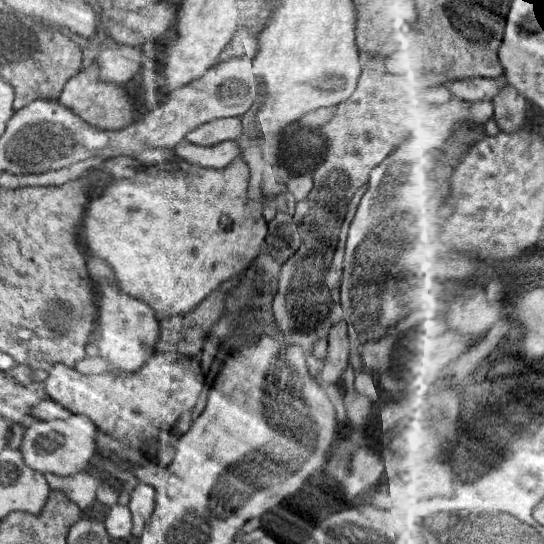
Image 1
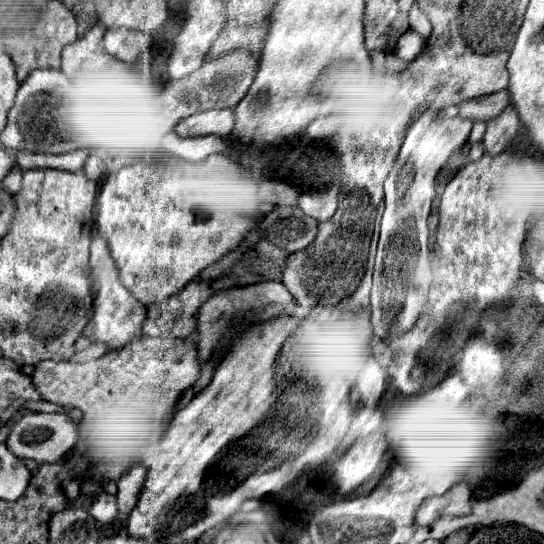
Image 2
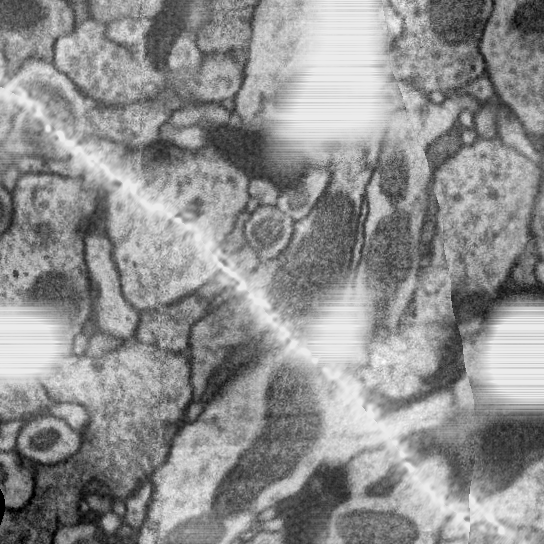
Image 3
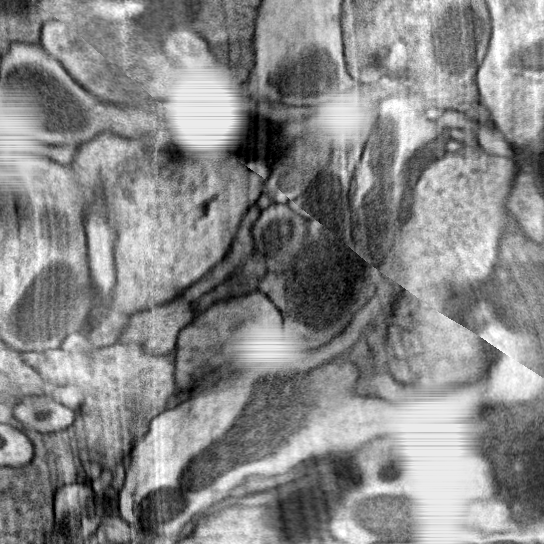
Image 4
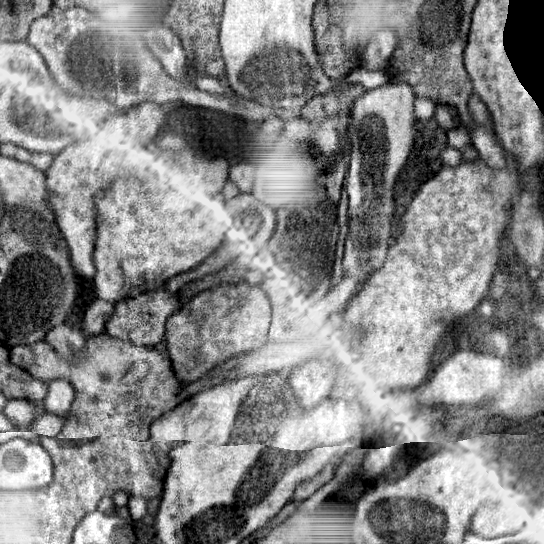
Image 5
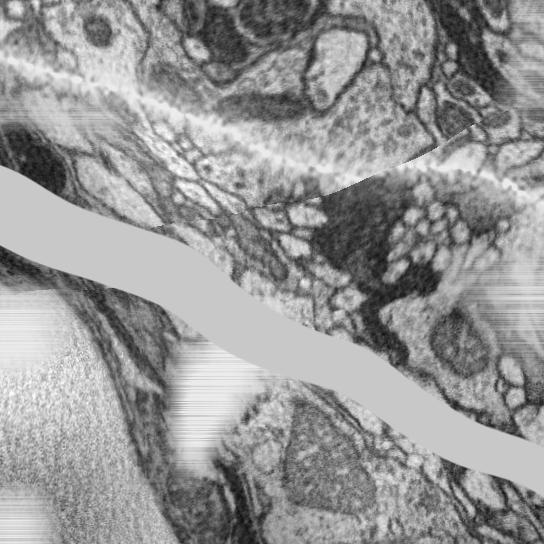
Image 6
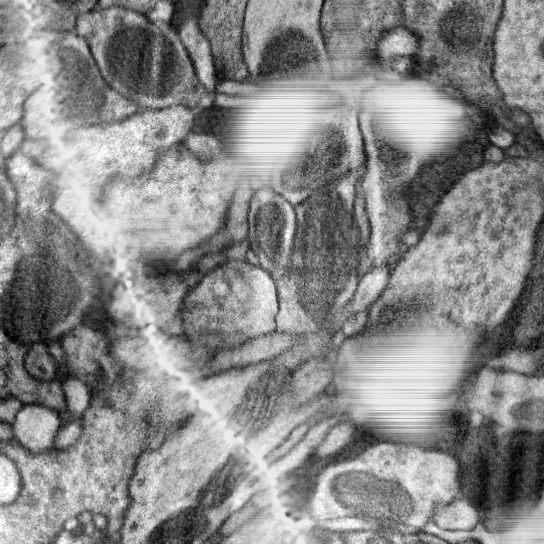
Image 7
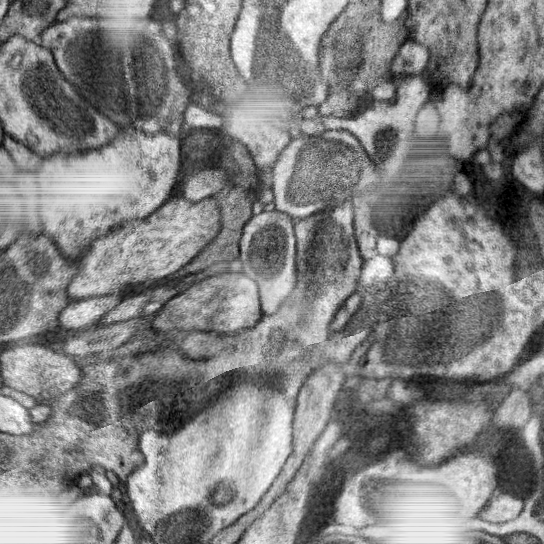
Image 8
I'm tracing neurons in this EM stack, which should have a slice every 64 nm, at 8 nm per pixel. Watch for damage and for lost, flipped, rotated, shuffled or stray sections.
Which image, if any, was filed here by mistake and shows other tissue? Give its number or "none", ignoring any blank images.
6

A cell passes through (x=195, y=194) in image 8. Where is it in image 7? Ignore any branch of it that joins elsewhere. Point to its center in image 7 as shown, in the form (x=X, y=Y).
(x=206, y=146)

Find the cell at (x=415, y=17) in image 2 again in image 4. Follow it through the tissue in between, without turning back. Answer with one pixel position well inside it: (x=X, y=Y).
(x=397, y=57)

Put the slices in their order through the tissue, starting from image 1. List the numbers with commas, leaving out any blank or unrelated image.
1, 2, 3, 4, 5, 7, 8

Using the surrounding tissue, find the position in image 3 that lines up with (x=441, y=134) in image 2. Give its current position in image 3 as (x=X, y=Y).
(x=423, y=117)

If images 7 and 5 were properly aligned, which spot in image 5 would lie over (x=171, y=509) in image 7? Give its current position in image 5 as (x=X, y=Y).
(x=208, y=503)

